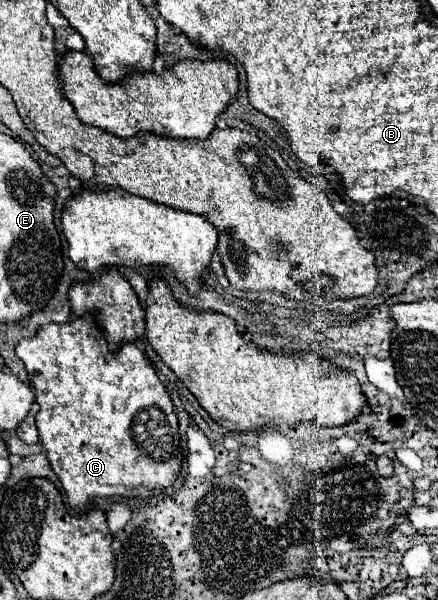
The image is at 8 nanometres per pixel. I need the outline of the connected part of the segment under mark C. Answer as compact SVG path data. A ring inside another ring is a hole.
M72 314L66 324L48 324L34 338L20 340L16 346L40 406L36 416L40 442L48 450L50 466L68 494L70 508L80 514L90 508L94 498L132 498L136 488L146 488L148 492L170 488L184 464L178 418L152 364L136 344L122 344L116 354L106 350L100 342L100 330L90 316L78 318Z

